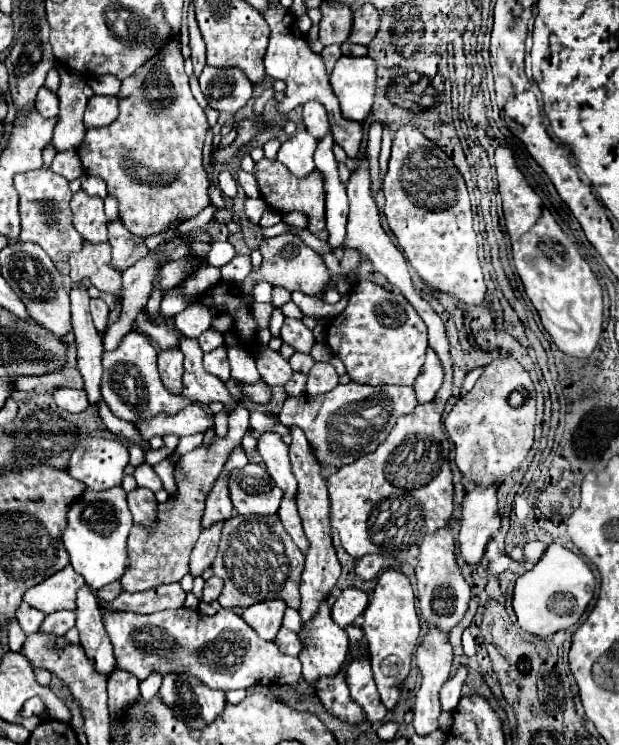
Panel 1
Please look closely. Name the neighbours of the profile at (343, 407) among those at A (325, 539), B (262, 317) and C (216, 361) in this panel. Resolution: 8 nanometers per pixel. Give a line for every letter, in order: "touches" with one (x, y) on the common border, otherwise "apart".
A: touches (303, 433)
B: apart
C: apart

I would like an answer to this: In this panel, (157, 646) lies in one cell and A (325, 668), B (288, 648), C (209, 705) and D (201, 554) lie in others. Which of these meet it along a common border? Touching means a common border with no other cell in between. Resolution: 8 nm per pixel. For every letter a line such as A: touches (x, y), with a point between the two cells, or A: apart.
A: touches (302, 666)
B: touches (281, 652)
C: touches (196, 678)
D: apart

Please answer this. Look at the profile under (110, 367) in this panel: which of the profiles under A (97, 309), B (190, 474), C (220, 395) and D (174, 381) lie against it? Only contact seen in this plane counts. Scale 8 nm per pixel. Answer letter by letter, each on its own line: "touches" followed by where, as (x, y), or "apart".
A: apart
B: apart
C: touches (188, 397)
D: touches (160, 377)

